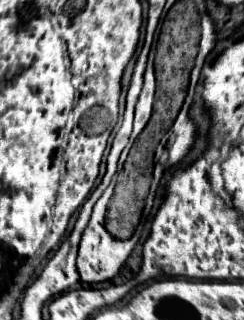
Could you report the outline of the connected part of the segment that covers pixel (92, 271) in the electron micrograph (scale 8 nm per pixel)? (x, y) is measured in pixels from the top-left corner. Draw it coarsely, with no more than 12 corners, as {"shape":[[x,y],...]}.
{"shape":[[106,196],[84,230],[78,274],[88,284],[116,276],[140,238],[106,228]]}

